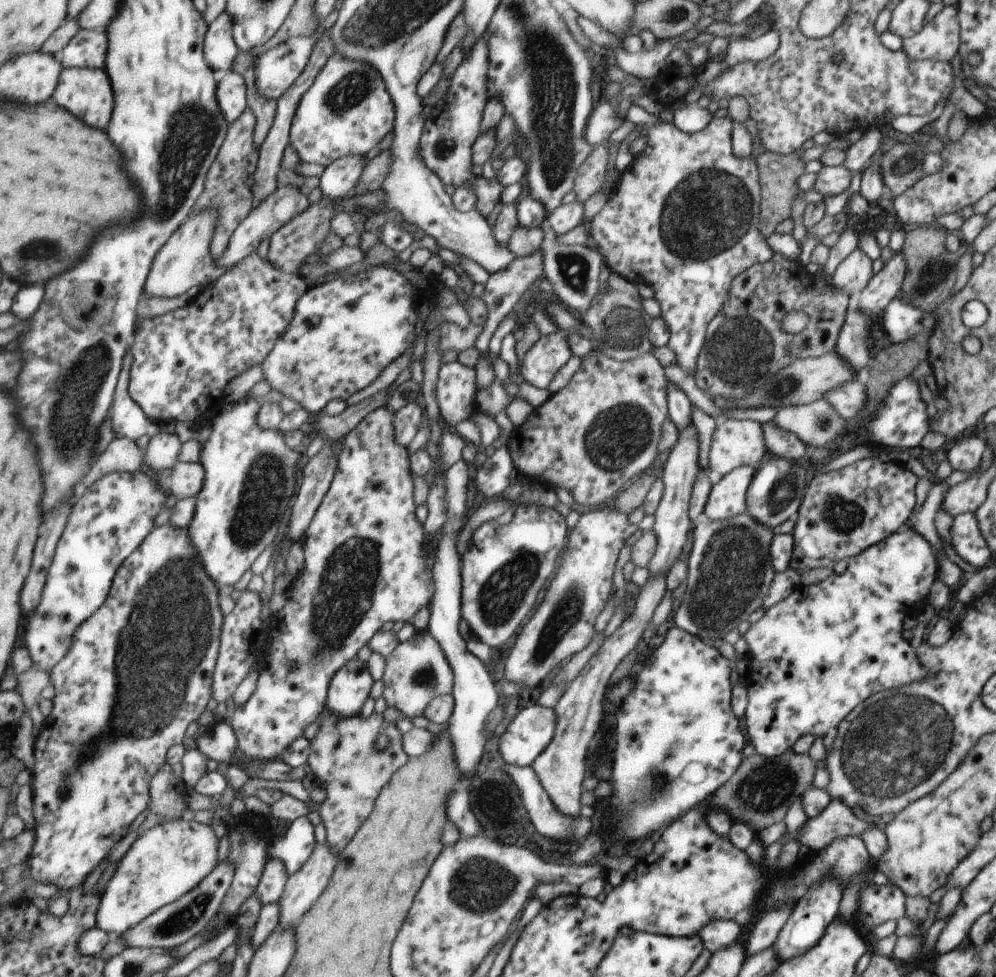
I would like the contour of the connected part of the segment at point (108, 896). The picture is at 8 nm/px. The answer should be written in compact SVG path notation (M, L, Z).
M194 819L167 822L145 832L126 853L106 886L98 912L98 927L112 937L119 936L142 924L165 906L178 902L218 868L218 852L221 851L218 848L220 839L212 825Z

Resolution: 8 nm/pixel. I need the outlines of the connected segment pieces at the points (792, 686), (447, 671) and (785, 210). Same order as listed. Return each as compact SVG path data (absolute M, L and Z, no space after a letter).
M906 528L904 532L890 535L882 543L875 544L862 551L860 555L849 559L846 572L842 572L842 574L832 573L826 580L815 585L798 586L788 598L784 598L782 602L770 607L758 622L750 623L748 632L743 635L749 646L749 656L752 659L752 668L747 673L751 680L747 680L748 704L743 718L746 720L746 732L748 732L748 738L750 738L755 752L765 757L784 755L796 744L798 738L802 738L806 734L816 736L816 738L826 736L832 728L841 724L842 720L848 717L848 714L856 710L858 704L862 705L866 699L872 698L873 695L883 691L892 691L892 688L899 689L902 684L908 686L910 682L920 682L928 672L922 668L917 654L914 654L914 648L902 638L902 622L906 616L910 615L909 613L914 606L918 606L921 600L927 599L936 578L936 560L934 560L930 544L926 542L924 536L920 536L912 528Z
M427 629L415 634L396 646L396 650L385 658L382 698L387 706L400 710L406 718L422 716L434 698L451 694L454 686L454 672L448 658L436 638Z
M764 151L757 158L758 170L760 170L760 186L762 186L762 214L760 214L760 232L764 238L769 237L776 230L776 226L783 220L790 219L792 206L796 200L796 191L800 189L798 178L806 174L805 163L799 152L789 155Z

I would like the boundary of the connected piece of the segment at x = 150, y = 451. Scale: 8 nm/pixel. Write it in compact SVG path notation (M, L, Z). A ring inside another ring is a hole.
M160 432L152 437L147 447L147 471L162 472L168 468L174 469L181 460L180 455L184 445L180 436Z

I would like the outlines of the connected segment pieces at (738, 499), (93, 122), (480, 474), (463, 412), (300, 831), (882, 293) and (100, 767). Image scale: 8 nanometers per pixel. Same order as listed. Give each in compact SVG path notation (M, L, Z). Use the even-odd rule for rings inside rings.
M742 465L724 475L712 486L703 515L710 520L728 520L744 512L746 493L756 471L753 466Z
M65 68L62 72L60 84L54 100L74 112L78 118L82 118L86 124L94 128L106 130L112 122L114 106L116 106L116 92L113 85L113 78L106 68Z
M501 445L473 474L476 494L480 493L483 498L498 497L510 486L512 468L513 460L507 445Z
M453 361L443 364L438 371L436 400L440 415L453 429L462 421L472 420L477 411L476 369Z
M306 815L292 822L284 836L273 836L270 858L282 858L293 875L310 860L316 846L318 846L316 825L310 820L309 815Z
M902 250L892 254L892 258L884 267L870 279L868 286L856 297L856 307L860 312L875 316L885 310L902 288L906 274L906 260Z
M171 523L156 527L146 542L130 558L122 564L110 593L108 602L104 604L74 636L74 646L66 660L62 660L52 673L52 680L57 689L53 713L47 717L43 731L36 739L36 768L32 773L34 789L34 815L38 840L32 852L29 864L32 880L45 884L55 884L60 888L59 896L72 897L76 888L83 886L88 876L112 854L115 846L130 834L132 824L140 818L140 814L151 806L152 781L156 774L166 766L168 752L172 746L184 744L186 732L192 722L204 716L208 704L213 697L214 675L217 672L221 654L222 633L225 627L225 616L220 606L220 586L210 576L202 559L200 550L194 546L189 528L178 528Z

